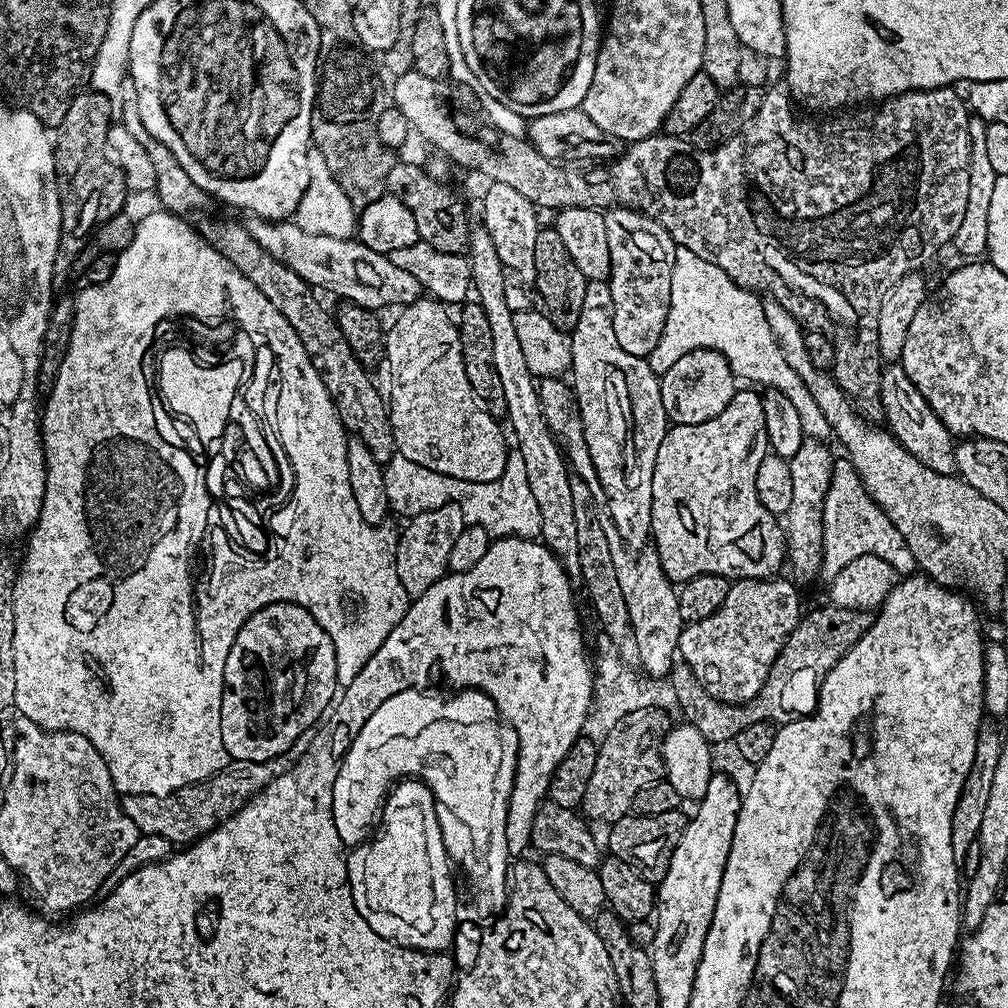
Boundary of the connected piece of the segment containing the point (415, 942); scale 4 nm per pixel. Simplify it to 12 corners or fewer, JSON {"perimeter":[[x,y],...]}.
{"perimeter":[[404,778],[347,853],[370,930],[451,949],[456,888],[435,796]]}

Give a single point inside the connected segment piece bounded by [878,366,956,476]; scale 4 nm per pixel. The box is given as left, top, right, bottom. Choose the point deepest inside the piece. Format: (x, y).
(911, 422)

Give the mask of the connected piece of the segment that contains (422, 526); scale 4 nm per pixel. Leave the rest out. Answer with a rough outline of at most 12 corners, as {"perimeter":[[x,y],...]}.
{"perimeter":[[455,504],[411,517],[396,540],[405,597],[448,572],[465,528]]}

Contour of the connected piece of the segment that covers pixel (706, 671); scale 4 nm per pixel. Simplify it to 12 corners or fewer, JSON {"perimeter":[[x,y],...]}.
{"perimeter":[[791,579],[736,580],[680,631],[715,700],[762,690],[800,621]]}

